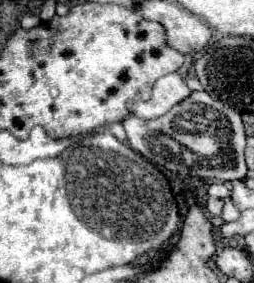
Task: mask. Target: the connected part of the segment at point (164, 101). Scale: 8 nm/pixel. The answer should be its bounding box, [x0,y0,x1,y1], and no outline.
[127,72,191,118]

